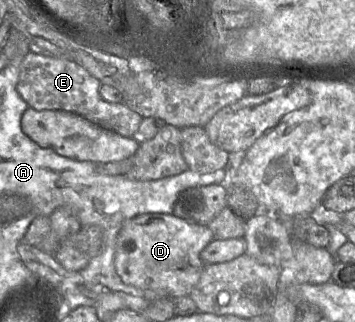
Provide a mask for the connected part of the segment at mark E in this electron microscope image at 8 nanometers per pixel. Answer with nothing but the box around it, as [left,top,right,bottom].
[17,52,143,138]

